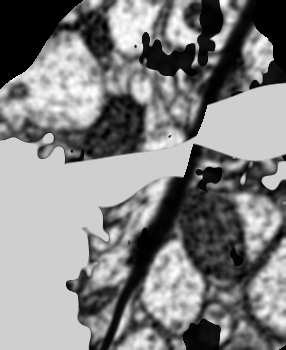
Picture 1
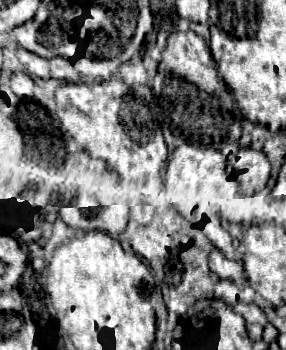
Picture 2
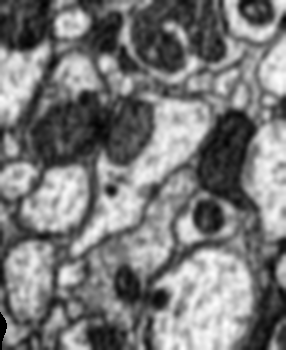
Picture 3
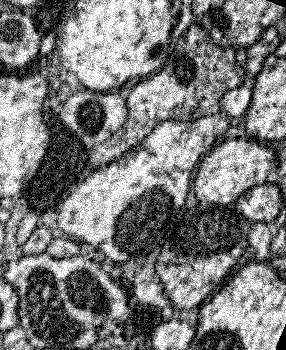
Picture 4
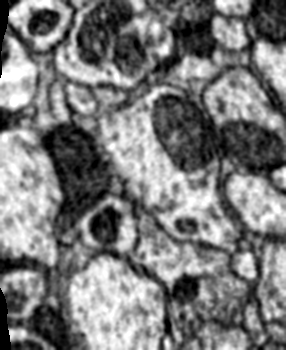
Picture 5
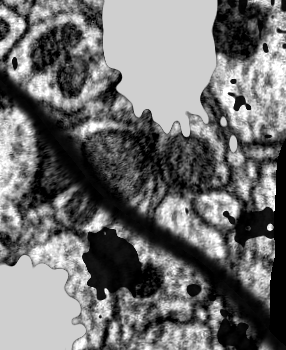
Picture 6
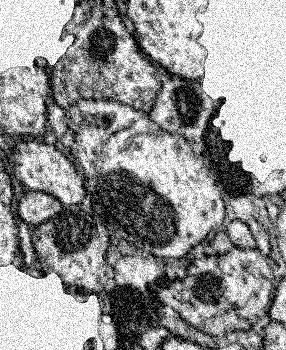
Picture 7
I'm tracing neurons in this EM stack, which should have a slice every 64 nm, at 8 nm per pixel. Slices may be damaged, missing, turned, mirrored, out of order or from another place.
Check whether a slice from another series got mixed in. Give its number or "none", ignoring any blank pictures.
none

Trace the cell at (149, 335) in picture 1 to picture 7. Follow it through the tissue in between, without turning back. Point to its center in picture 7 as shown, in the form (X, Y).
(12, 88)

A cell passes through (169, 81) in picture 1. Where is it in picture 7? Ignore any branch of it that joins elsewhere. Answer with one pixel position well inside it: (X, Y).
(241, 236)

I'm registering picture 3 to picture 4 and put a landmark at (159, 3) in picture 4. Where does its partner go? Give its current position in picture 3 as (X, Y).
(170, 346)

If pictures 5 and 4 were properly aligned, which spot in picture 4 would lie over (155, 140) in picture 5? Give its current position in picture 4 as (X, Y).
(119, 208)

